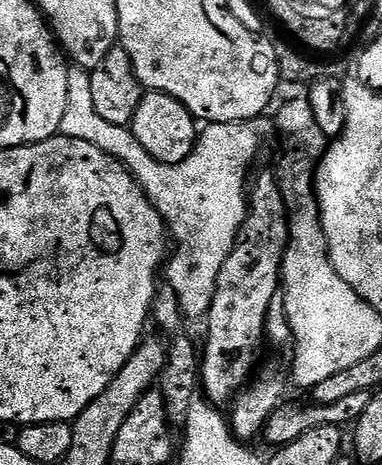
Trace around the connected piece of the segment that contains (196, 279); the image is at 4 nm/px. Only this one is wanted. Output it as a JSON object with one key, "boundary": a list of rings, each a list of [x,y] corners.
{"boundary":[[[69,66],[66,81],[66,113],[62,113],[59,134],[74,141],[90,141],[102,153],[114,157],[136,179],[148,200],[158,209],[174,246],[166,259],[166,283],[177,294],[183,316],[188,321],[207,316],[218,273],[226,263],[236,238],[248,216],[248,170],[264,143],[267,118],[246,123],[210,123],[199,132],[196,147],[177,163],[159,163],[134,137],[128,127],[110,125],[94,109],[90,94],[90,74],[85,68]]]}

